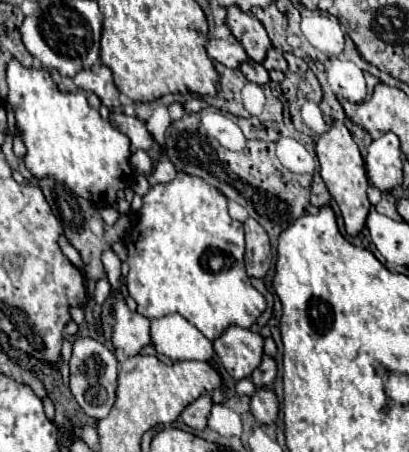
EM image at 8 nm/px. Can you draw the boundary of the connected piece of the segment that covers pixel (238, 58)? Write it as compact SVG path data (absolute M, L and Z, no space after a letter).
M226 24L215 28L214 38L207 43L207 53L211 59L215 59L231 69L237 69L239 63L249 59L243 45L233 37Z

